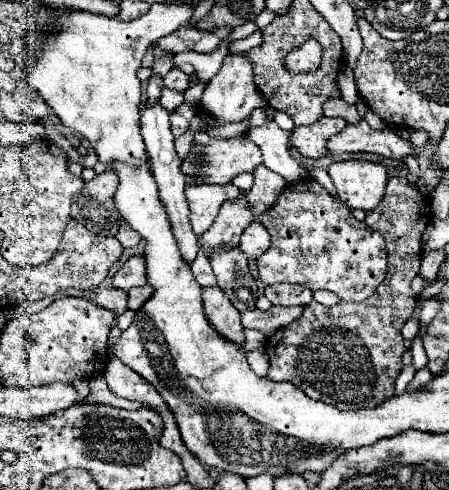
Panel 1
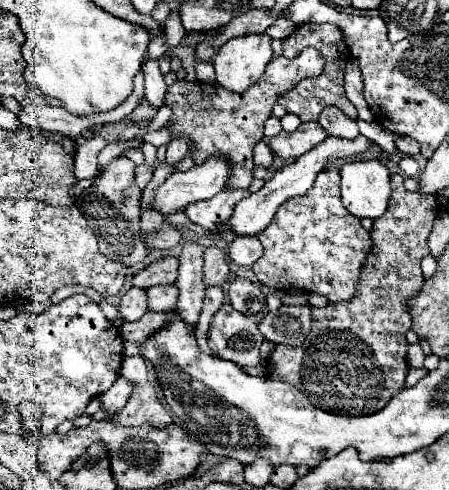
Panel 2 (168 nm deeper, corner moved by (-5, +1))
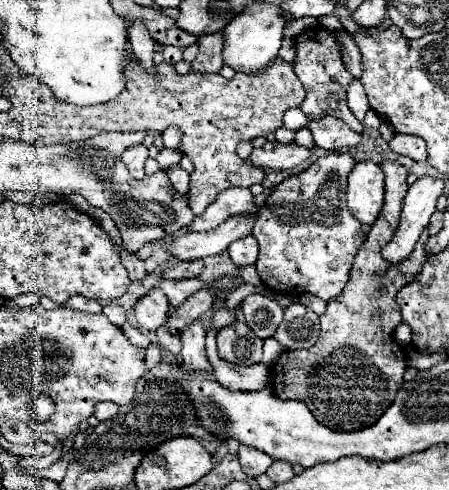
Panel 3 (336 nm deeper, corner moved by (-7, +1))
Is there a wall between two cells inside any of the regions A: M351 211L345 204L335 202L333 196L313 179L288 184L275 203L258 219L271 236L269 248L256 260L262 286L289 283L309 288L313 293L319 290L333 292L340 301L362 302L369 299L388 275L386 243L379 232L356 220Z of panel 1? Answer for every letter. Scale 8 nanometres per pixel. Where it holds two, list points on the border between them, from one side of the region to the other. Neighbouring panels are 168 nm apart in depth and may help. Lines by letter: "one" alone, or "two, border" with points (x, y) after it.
A: one

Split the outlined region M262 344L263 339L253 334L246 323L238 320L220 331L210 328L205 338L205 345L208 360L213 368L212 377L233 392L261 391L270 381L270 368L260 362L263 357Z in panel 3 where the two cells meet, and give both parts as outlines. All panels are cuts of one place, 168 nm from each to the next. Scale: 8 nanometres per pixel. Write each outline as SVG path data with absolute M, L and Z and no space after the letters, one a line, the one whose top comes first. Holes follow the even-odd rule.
M236 321L228 327L217 331L217 355L223 362L233 363L236 366L251 366L261 363L263 339L253 334L252 329Z
M210 328L205 338L208 360L212 364L213 374L220 385L233 392L261 391L269 385L270 368L261 363L251 366L236 366L223 362L217 355L217 331Z

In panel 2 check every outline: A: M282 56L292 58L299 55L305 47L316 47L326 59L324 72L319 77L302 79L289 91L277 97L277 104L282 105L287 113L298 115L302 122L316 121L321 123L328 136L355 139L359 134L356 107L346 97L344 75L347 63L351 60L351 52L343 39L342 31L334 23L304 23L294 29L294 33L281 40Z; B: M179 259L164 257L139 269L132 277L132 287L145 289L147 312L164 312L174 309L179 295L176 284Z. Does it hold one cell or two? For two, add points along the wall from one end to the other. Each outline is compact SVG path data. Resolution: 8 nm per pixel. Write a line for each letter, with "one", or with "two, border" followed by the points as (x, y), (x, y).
A: two, border (318, 119), (319, 113), (327, 105), (334, 104), (355, 120)
B: two, border (174, 284), (155, 284), (145, 289)

